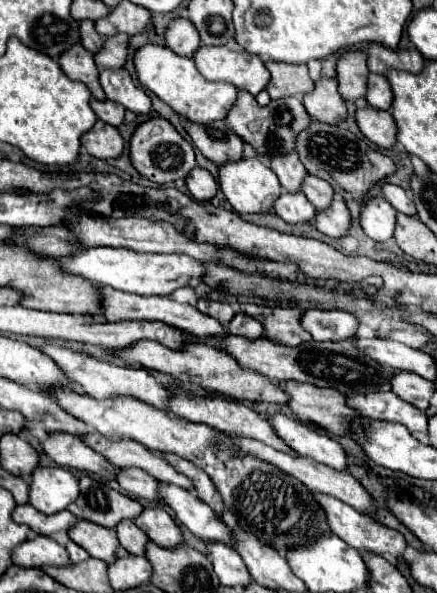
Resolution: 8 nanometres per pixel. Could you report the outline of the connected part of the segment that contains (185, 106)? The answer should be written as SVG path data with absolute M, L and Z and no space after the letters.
M145 45L135 53L135 69L141 85L153 91L161 101L165 101L183 121L193 121L199 125L209 125L227 117L231 107L237 101L237 89L227 83L207 81L193 59L179 57L169 47L163 45Z

